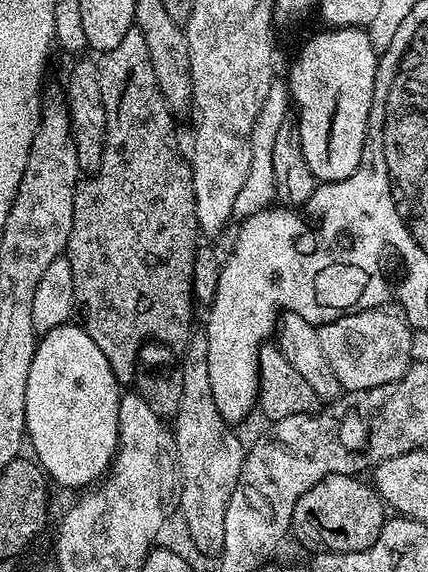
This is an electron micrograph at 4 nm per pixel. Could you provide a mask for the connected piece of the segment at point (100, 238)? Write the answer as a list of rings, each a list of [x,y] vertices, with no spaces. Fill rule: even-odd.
[[[133,26],[124,40],[105,51],[97,63],[106,113],[104,156],[97,174],[83,177],[76,188],[72,232],[64,256],[72,263],[74,305],[80,308],[80,314],[82,310],[82,329],[96,340],[119,383],[130,384],[138,366],[138,353],[146,343],[161,342],[163,346],[182,348],[191,341],[190,324],[196,302],[190,281],[200,231],[194,211],[190,163],[174,147],[172,111],[160,92],[156,72],[152,72],[148,40],[144,40],[142,29]]]

